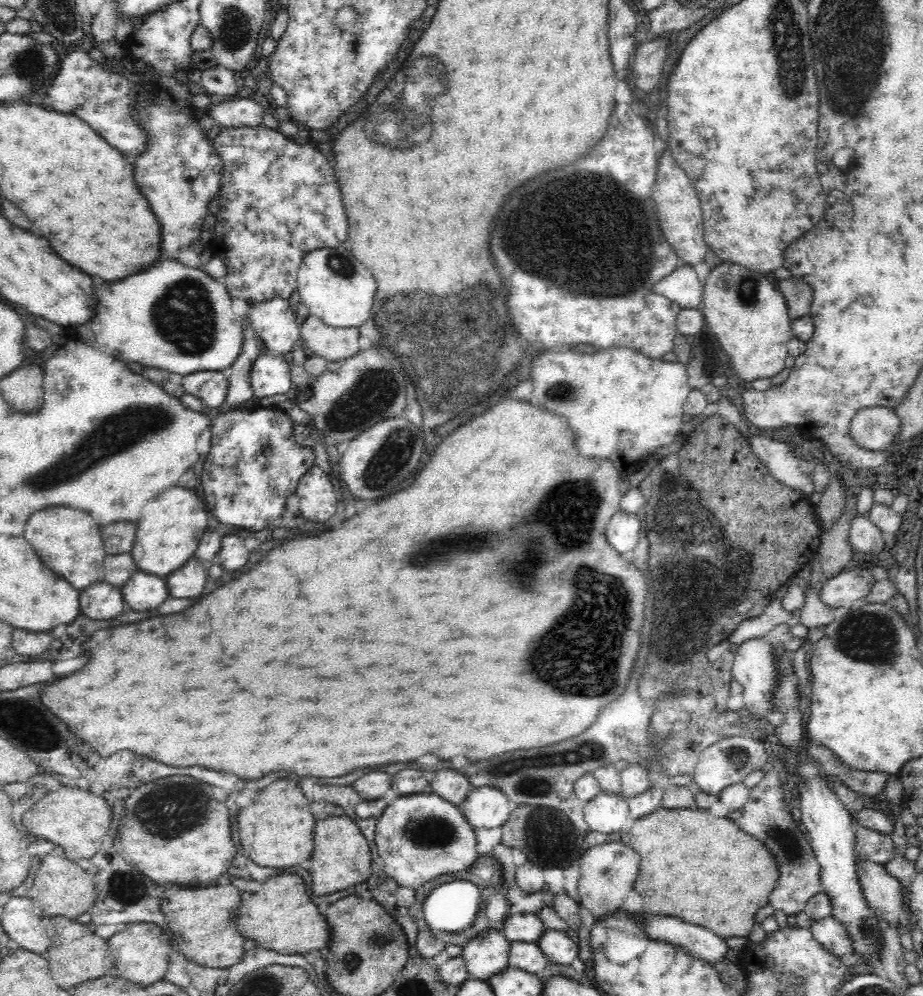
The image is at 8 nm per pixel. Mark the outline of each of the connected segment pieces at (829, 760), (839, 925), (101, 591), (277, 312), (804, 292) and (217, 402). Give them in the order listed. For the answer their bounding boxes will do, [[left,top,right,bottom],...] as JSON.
[[805,743,889,799],[810,915,855,957],[78,582,124,620],[247,297,299,356],[778,277,813,321],[182,370,227,408]]

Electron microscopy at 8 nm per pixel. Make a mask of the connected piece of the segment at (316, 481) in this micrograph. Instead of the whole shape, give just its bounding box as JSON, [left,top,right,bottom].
[294,466,338,522]

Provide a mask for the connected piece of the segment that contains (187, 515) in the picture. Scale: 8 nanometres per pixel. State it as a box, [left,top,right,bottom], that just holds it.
[132,486,206,576]

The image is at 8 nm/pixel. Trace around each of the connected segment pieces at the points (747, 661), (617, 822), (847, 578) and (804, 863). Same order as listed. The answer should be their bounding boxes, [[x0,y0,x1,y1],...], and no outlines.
[[733,638,776,720],[583,791,631,832],[820,570,874,608],[737,769,823,915]]

